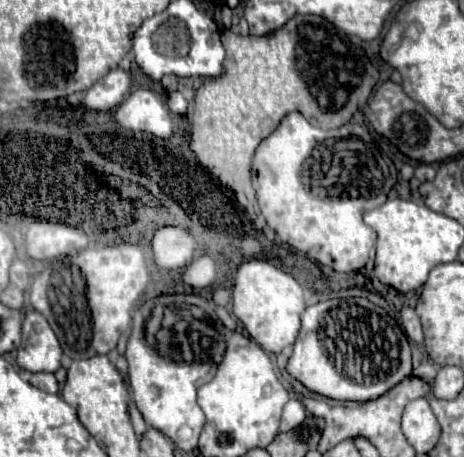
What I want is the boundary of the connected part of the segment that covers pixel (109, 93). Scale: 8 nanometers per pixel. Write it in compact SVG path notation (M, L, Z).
M115 69L85 91L83 105L95 111L107 111L125 99L129 87L131 87L131 75L123 69Z

